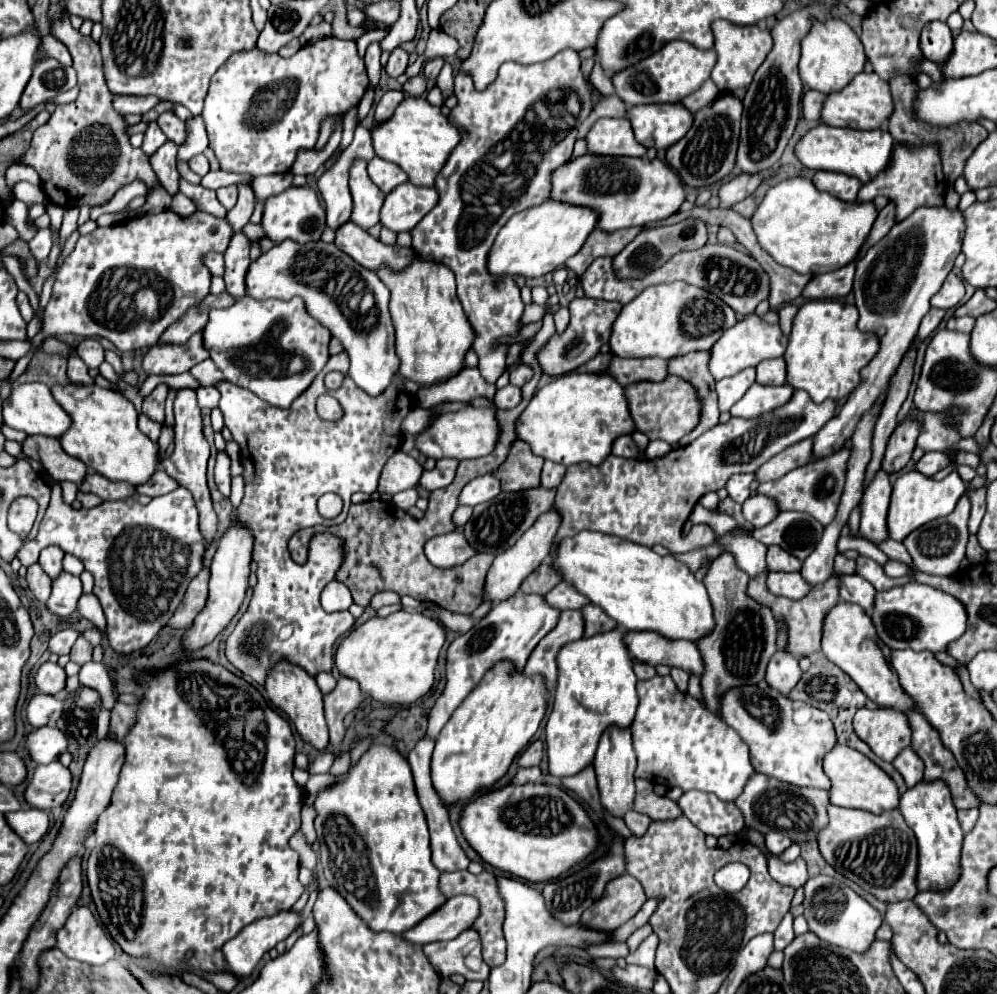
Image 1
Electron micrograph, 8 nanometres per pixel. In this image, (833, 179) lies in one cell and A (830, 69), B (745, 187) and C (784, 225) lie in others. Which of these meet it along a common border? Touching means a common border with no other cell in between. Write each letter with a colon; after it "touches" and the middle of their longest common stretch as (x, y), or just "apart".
A: apart
B: apart
C: touches (830, 194)

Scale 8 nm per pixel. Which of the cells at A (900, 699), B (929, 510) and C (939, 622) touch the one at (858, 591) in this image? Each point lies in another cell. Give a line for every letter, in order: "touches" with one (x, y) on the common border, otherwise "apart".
A: touches (855, 604)
B: apart
C: touches (872, 602)

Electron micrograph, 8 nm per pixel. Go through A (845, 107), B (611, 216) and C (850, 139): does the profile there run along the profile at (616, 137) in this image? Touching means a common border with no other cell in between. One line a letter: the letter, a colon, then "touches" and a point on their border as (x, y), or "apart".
A: apart
B: touches (615, 156)
C: apart

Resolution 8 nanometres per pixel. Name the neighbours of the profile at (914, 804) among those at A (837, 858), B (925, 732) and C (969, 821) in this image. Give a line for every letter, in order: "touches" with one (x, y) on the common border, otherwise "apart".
A: touches (916, 846)
B: touches (948, 790)
C: touches (958, 822)

